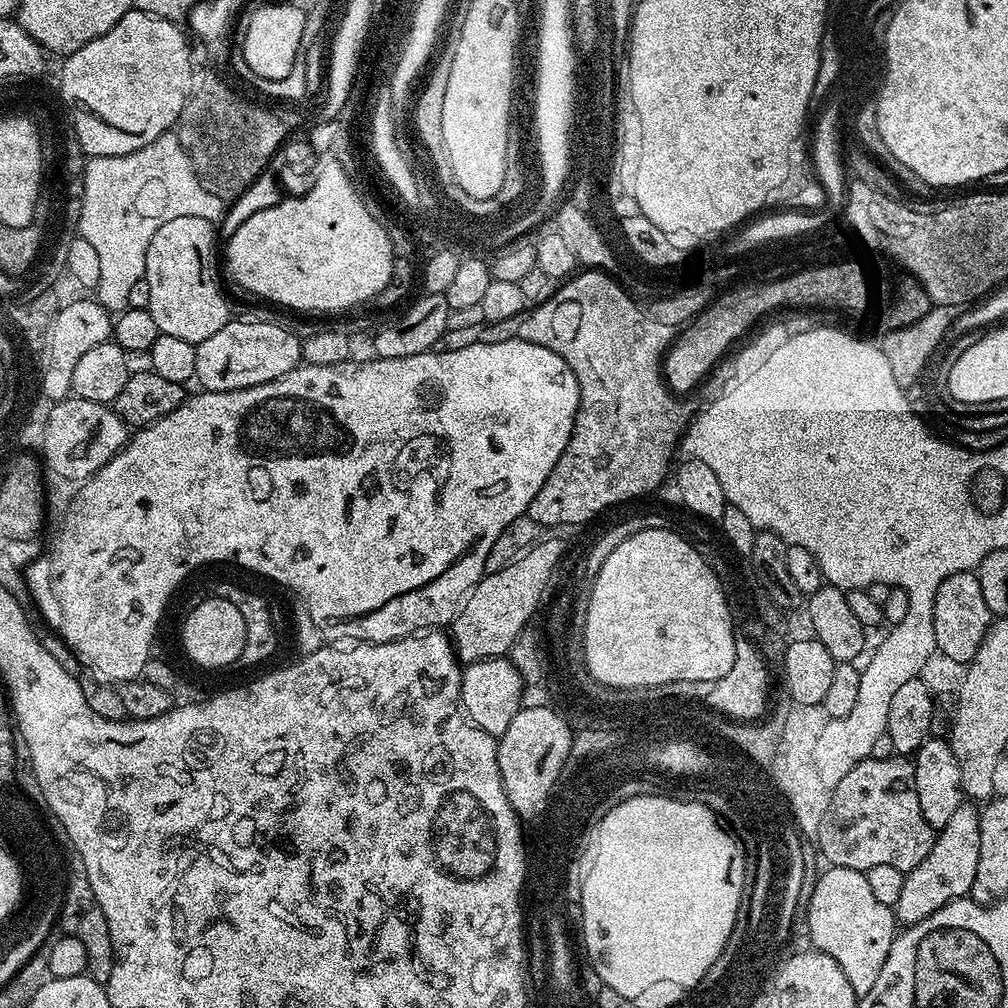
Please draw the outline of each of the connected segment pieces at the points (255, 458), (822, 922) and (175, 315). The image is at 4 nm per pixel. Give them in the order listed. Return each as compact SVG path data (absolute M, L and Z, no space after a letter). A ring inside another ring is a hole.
M519 338L495 343L494 345L476 343L472 346L450 349L448 351L429 350L422 354L410 354L406 358L386 358L385 360L377 358L370 362L362 362L361 364L353 364L351 362L335 364L334 366L304 364L294 370L290 370L282 378L271 380L258 386L250 386L242 390L230 390L229 392L206 392L200 390L197 393L197 396L189 395L177 408L170 410L170 414L158 418L153 424L147 424L146 427L133 431L129 435L127 444L114 454L114 458L110 458L110 462L106 462L106 466L102 466L93 476L89 476L87 480L79 485L76 501L73 502L70 510L59 521L60 529L53 534L52 541L49 544L47 541L43 551L28 564L30 565L28 568L28 592L32 595L32 600L36 603L37 610L40 611L40 614L38 614L39 619L55 625L59 632L64 632L64 637L67 640L72 640L72 653L75 653L81 665L85 669L88 667L89 670L87 671L93 677L99 678L109 685L124 686L131 681L135 681L137 678L143 677L146 653L149 651L152 642L157 639L156 627L159 626L160 619L164 616L164 607L167 606L168 599L172 596L172 591L195 568L200 568L203 564L212 564L215 560L229 560L230 563L237 564L240 568L249 568L250 571L257 572L258 575L265 576L266 579L273 580L274 583L281 584L282 587L289 588L292 592L297 592L300 595L299 599L310 610L310 618L314 618L321 637L328 639L329 636L332 639L329 641L332 642L381 644L391 640L401 640L404 636L411 636L417 632L436 630L441 626L451 625L452 621L456 619L456 614L459 612L461 604L464 603L465 596L472 591L472 587L486 574L484 567L486 566L486 554L490 554L490 546L494 546L494 542L498 542L498 534L502 534L502 530L506 530L506 526L510 526L510 522L514 522L520 516L527 513L530 502L534 502L534 494L538 494L538 490L542 490L542 482L546 482L546 478L550 474L550 470L554 470L558 458L562 458L562 450L566 450L568 440L572 436L572 427L576 421L576 411L580 408L580 387L576 381L574 370L570 370L568 363L558 354L554 354L554 350L546 350L546 346L538 346L534 342L526 342ZM368 608L382 608L382 610L378 610L376 614L368 616Z
M825 867L819 873L813 897L810 898L807 924L813 949L830 954L830 958L834 958L838 966L842 966L842 974L846 974L846 979L850 981L850 986L858 998L870 994L874 981L882 971L882 962L886 962L886 954L890 954L892 939L898 931L898 921L893 909L882 906L882 902L874 898L867 875L849 868Z
M173 218L166 222L166 226L158 229L154 238L150 238L144 267L144 280L150 282L150 302L147 309L154 322L158 322L162 336L183 338L185 342L197 345L228 324L228 300L220 289L220 276L216 273L216 244L218 245L218 236L214 225L206 218Z

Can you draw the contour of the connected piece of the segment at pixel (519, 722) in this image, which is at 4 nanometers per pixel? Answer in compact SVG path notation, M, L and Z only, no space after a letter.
M540 704L533 708L522 706L514 718L510 718L506 734L498 737L498 770L502 774L506 798L512 800L512 807L516 810L533 813L543 807L556 768L568 751L568 732L565 732L564 724L557 720L558 715L559 711L555 707L543 708Z

